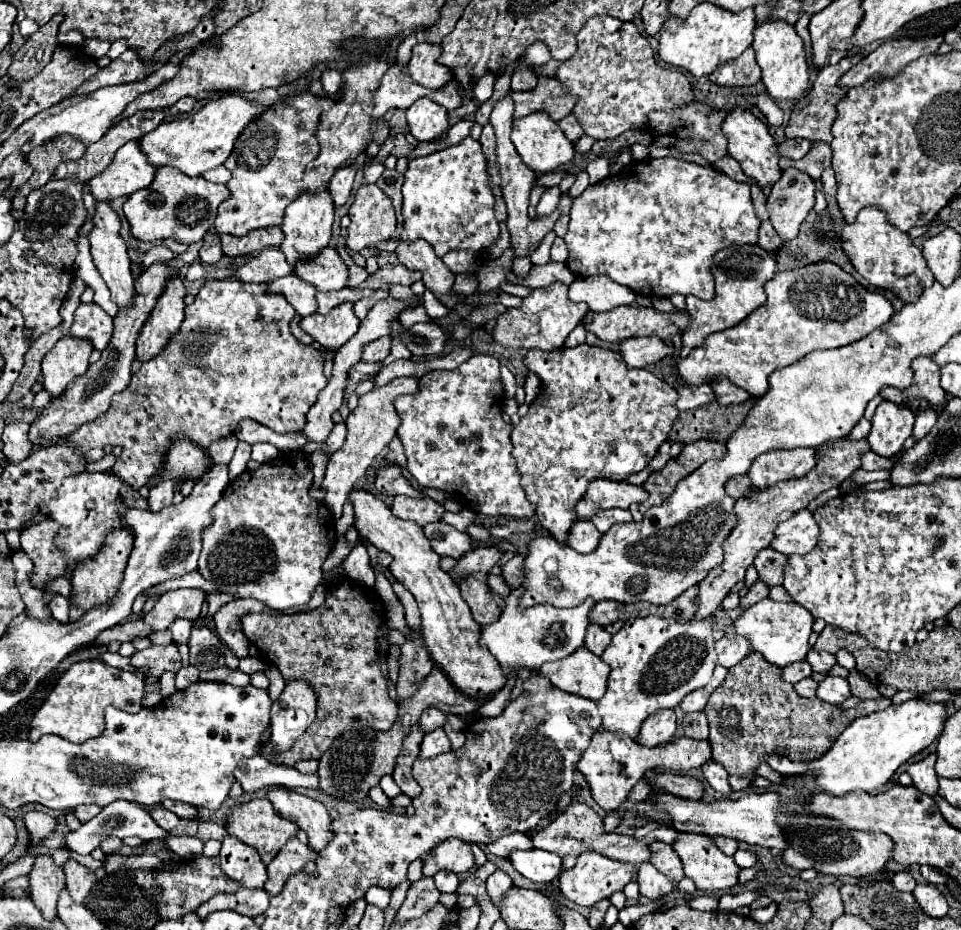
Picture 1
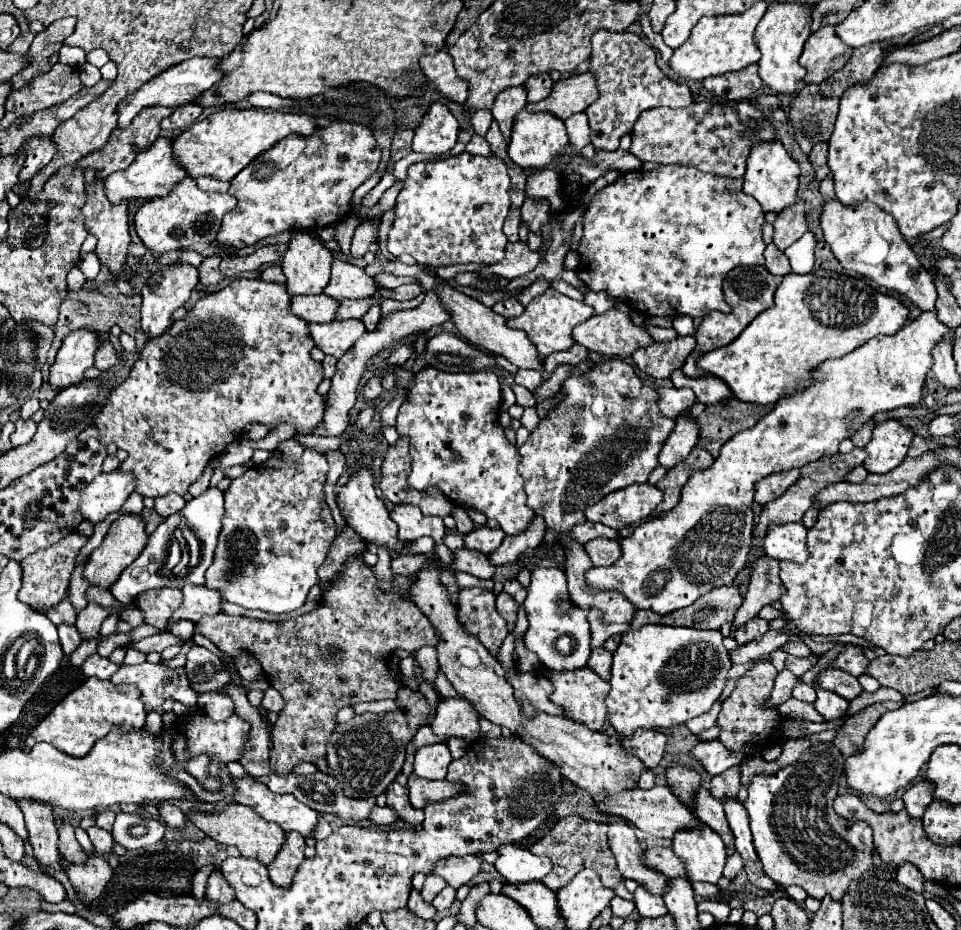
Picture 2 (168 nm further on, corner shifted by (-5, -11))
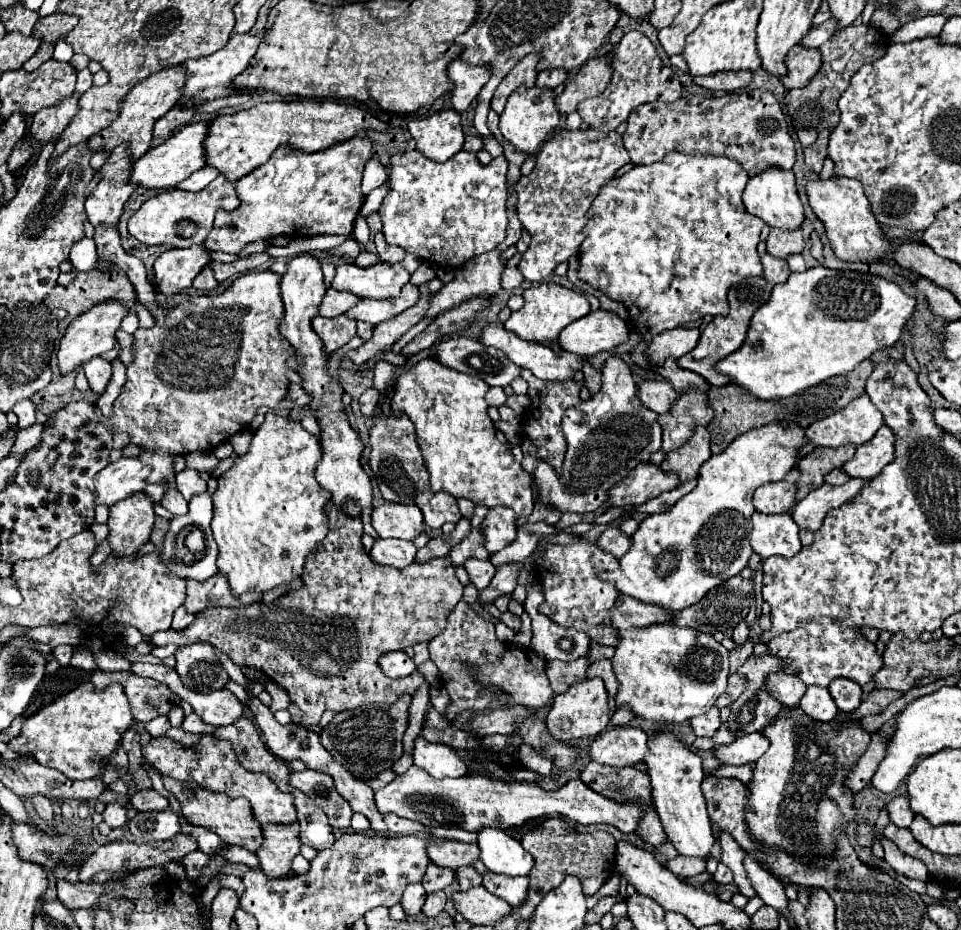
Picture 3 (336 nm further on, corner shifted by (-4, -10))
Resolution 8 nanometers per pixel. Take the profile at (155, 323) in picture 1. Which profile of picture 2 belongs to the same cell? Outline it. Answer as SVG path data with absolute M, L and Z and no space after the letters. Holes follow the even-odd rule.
M188 264L166 266L146 282L146 286L142 288L142 330L148 338L158 338L172 326L174 310L188 302L192 288L196 284L198 284L198 268Z

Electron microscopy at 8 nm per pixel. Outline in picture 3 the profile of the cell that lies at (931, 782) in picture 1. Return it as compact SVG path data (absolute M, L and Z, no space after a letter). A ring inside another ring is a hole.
M893 797L887 805L885 805L891 823L895 823L897 827L909 827L909 823L913 821L913 811L909 809L909 799L907 797Z

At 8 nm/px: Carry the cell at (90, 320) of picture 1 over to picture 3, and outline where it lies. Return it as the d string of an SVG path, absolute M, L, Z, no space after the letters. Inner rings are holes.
M93 357L93 359L89 359L89 363L83 365L83 371L85 371L85 377L89 381L91 391L103 393L109 379L111 379L111 363L101 359L101 357Z

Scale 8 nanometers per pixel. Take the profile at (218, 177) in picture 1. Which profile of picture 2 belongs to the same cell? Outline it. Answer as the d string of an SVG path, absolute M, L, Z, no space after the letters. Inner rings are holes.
M210 176L198 178L196 184L204 192L220 192L220 194L228 192L228 188L230 188L230 182L222 182L222 180L216 180L216 178L210 178Z

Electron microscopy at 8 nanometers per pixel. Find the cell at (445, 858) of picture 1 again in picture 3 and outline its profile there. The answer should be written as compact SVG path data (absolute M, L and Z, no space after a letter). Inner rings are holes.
M433 839L431 845L427 847L427 855L433 863L457 871L459 867L471 865L475 859L479 859L479 847L477 847L477 843Z

